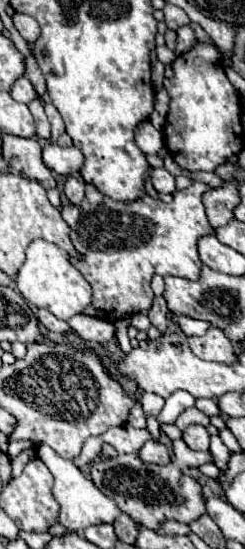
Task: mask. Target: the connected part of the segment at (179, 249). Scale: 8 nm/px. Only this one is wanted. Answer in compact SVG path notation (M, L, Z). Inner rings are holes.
M192 183L192 187L176 191L170 203L150 197L146 191L142 197L122 203L102 195L96 187L86 185L86 195L78 205L62 205L60 213L62 219L70 227L70 239L78 253L78 257L70 257L70 263L84 275L84 279L92 287L92 303L84 309L86 315L104 319L104 321L118 321L128 315L148 311L150 309L150 279L152 275L174 275L186 279L200 277L200 259L198 259L198 239L212 233L212 225L208 223L206 209L202 205L202 195L210 191L206 183Z

